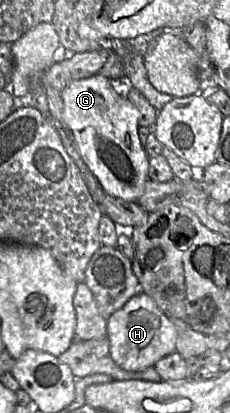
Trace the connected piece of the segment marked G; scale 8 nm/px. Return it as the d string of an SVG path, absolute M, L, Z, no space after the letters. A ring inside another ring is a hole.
M101 74L71 82L63 89L61 97L64 122L102 188L114 197L138 202L149 179L149 157L139 139L137 108L117 93L111 79Z

